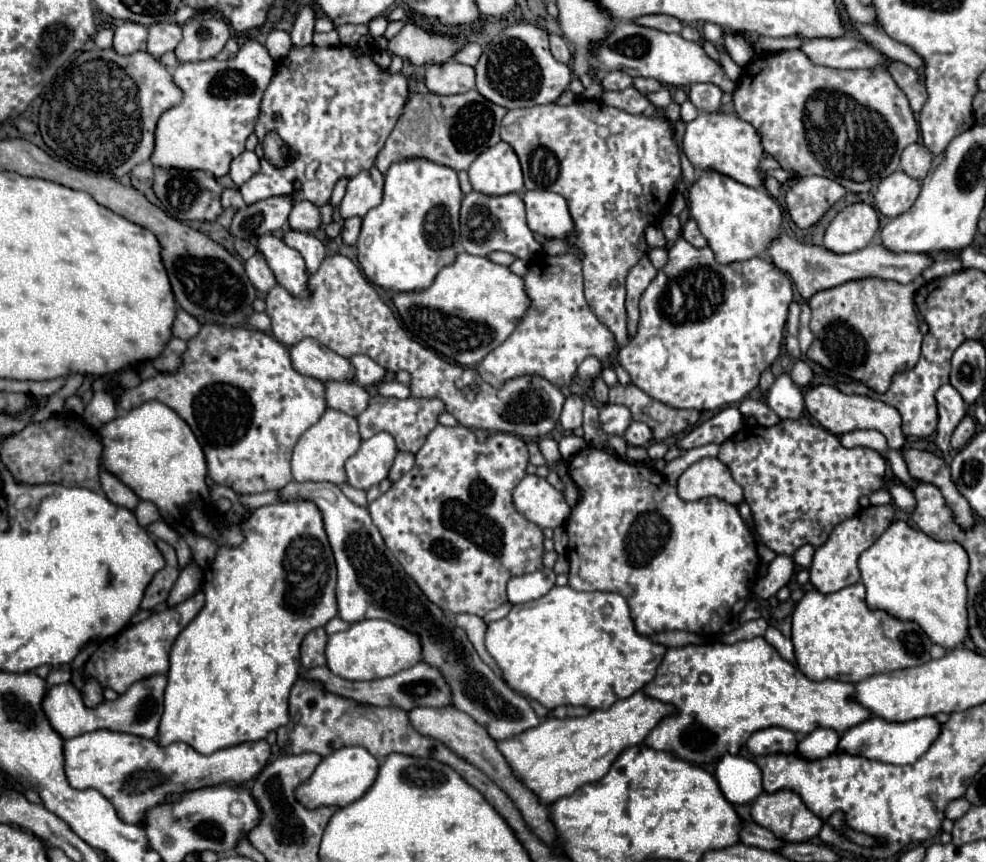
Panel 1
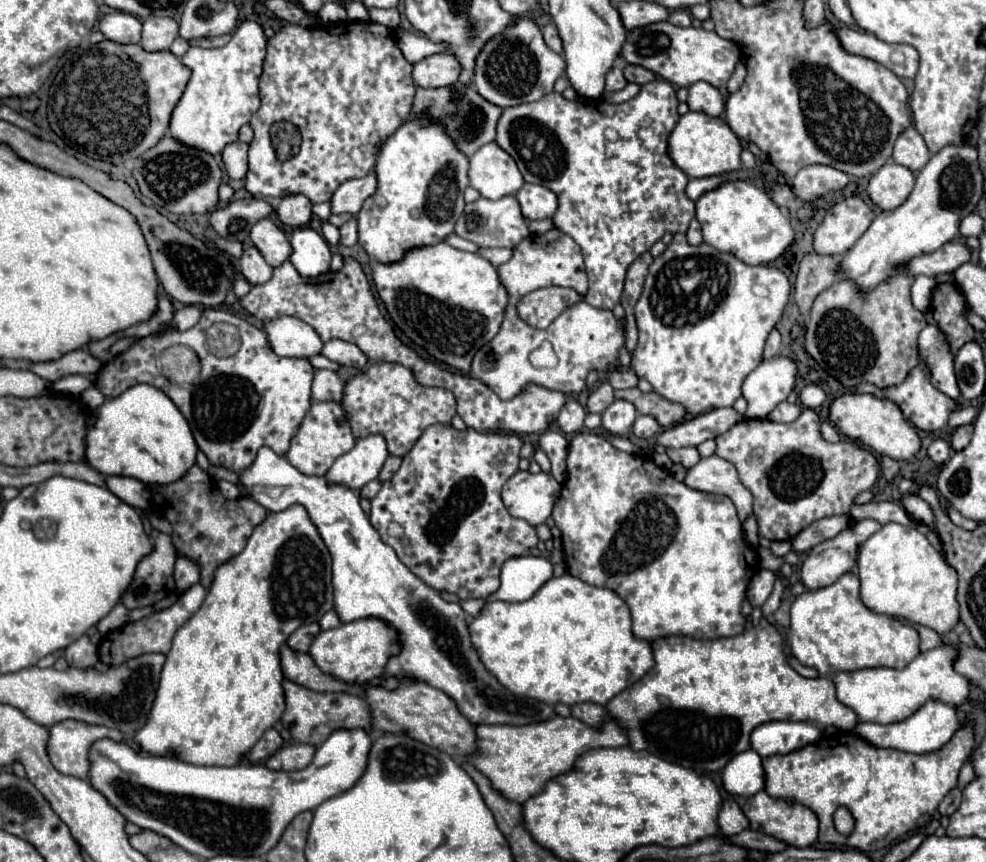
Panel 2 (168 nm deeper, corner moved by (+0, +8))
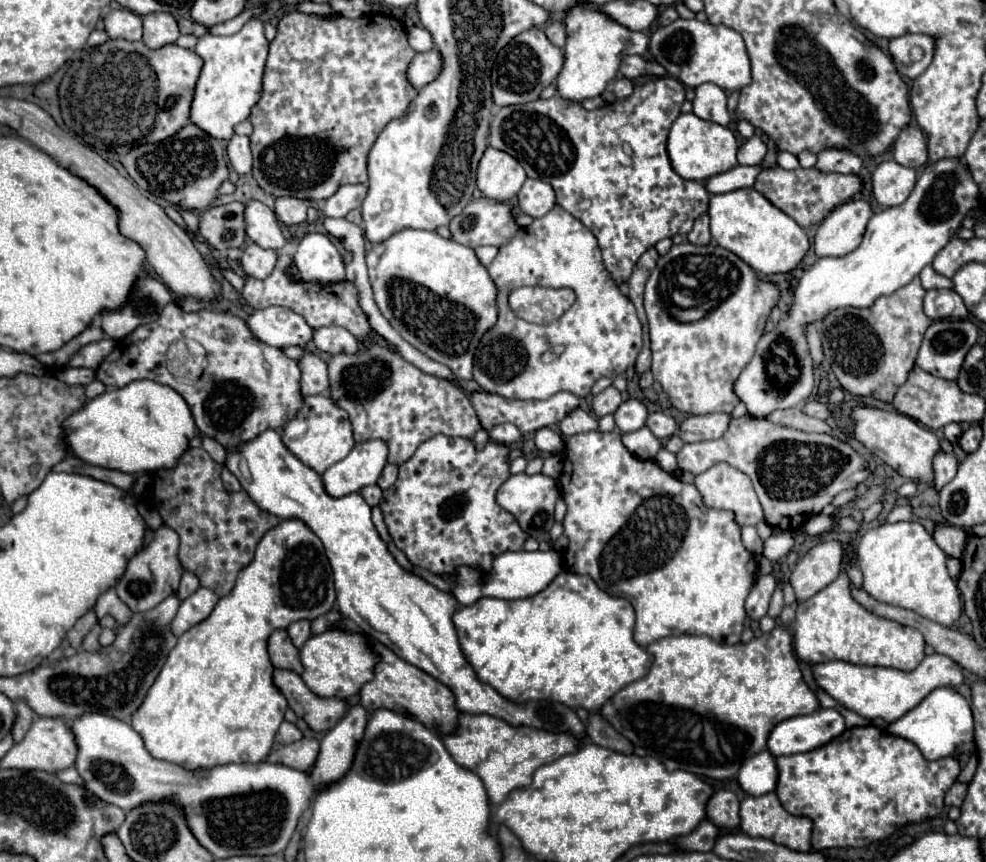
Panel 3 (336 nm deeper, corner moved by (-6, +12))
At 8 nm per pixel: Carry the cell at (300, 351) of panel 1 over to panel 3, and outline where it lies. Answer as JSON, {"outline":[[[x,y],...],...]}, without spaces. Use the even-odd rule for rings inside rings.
{"outline":[[[267,307],[253,311],[247,317],[247,327],[259,341],[271,347],[305,347],[307,341],[313,339],[313,329],[307,325],[307,321],[295,311],[283,307]]]}

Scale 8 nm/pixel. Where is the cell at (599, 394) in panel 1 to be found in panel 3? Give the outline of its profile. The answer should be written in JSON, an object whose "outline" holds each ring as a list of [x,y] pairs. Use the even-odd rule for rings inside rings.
{"outline":[[[607,387],[603,393],[593,397],[591,409],[595,411],[597,417],[603,417],[603,415],[609,415],[609,413],[615,413],[617,407],[621,405],[621,401],[623,401],[621,393],[615,387]]]}

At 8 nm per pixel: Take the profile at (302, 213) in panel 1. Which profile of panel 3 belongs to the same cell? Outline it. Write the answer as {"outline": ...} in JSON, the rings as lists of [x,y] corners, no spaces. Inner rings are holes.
{"outline":[[[279,197],[275,201],[275,215],[287,227],[303,223],[307,219],[307,201],[295,197]]]}

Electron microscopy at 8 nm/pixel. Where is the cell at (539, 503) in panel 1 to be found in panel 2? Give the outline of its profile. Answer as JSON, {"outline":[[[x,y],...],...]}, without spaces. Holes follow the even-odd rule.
{"outline":[[[515,473],[501,491],[503,503],[513,517],[537,527],[551,517],[553,505],[561,495],[561,485],[549,473]]]}

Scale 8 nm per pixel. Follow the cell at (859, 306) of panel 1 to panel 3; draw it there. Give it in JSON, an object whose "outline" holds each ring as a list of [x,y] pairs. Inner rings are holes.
{"outline":[[[919,277],[891,295],[883,295],[869,309],[835,309],[821,323],[825,361],[841,387],[853,395],[891,403],[915,365],[925,329],[933,323],[923,313],[925,289]]]}

